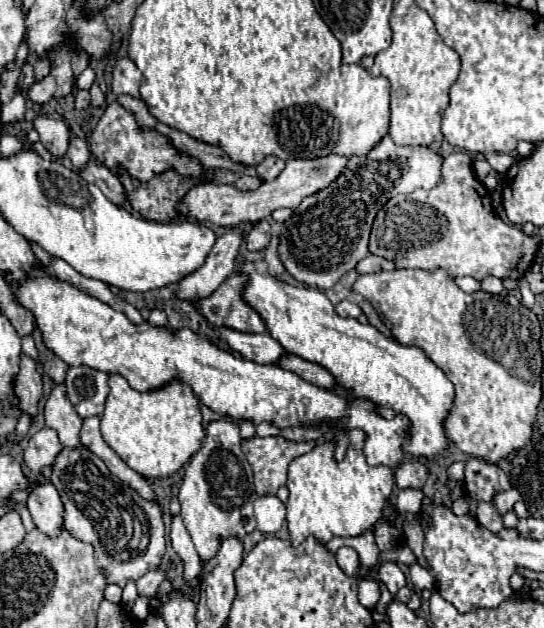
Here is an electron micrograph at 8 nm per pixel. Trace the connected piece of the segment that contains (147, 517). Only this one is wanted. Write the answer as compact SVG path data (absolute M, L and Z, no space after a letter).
M63 383L53 387L45 403L45 423L59 433L59 441L63 445L63 451L57 455L51 471L51 483L57 487L65 505L63 527L79 541L93 545L95 557L105 569L109 583L125 587L127 579L137 581L147 571L151 571L151 567L157 567L165 553L165 525L161 505L143 499L127 483L115 479L107 465L83 447L79 439L83 419L71 407Z

